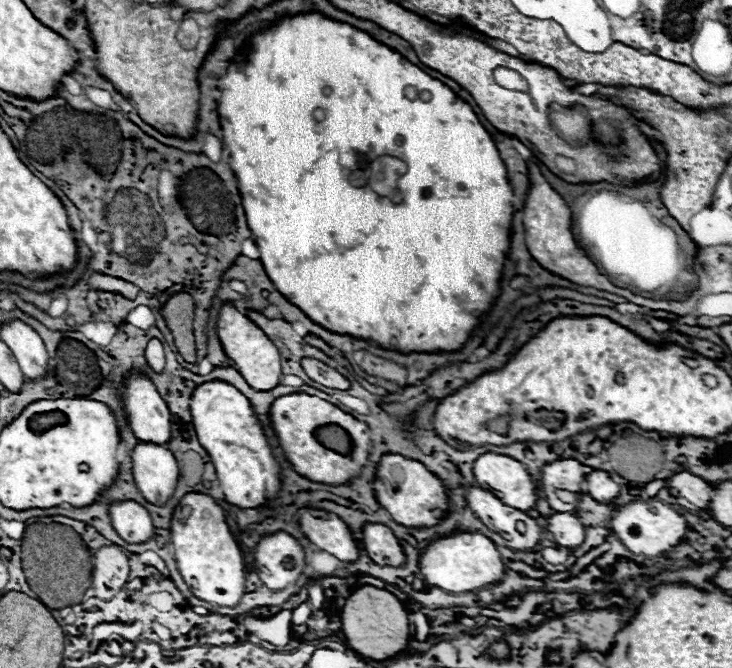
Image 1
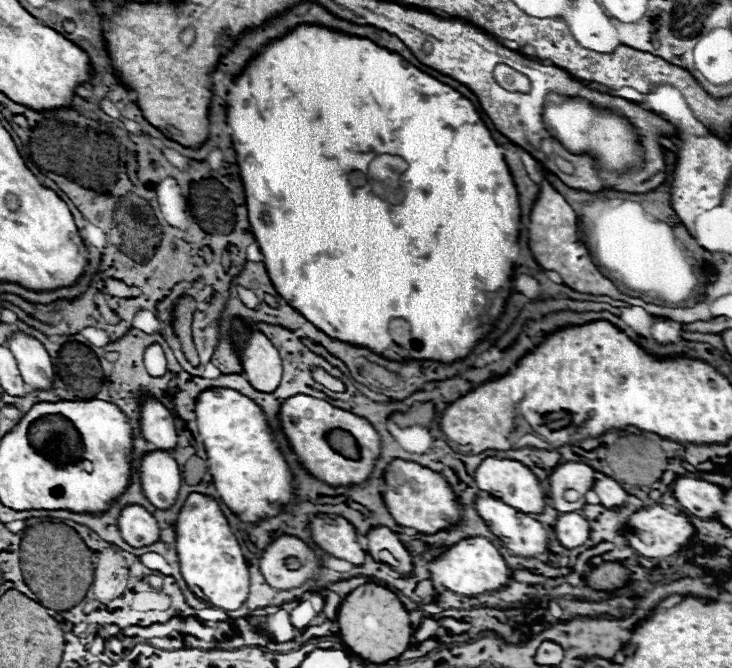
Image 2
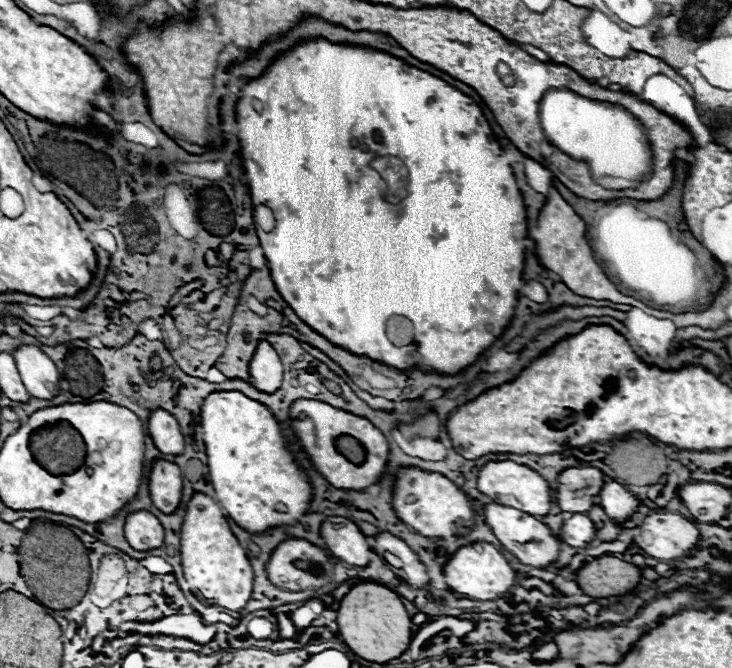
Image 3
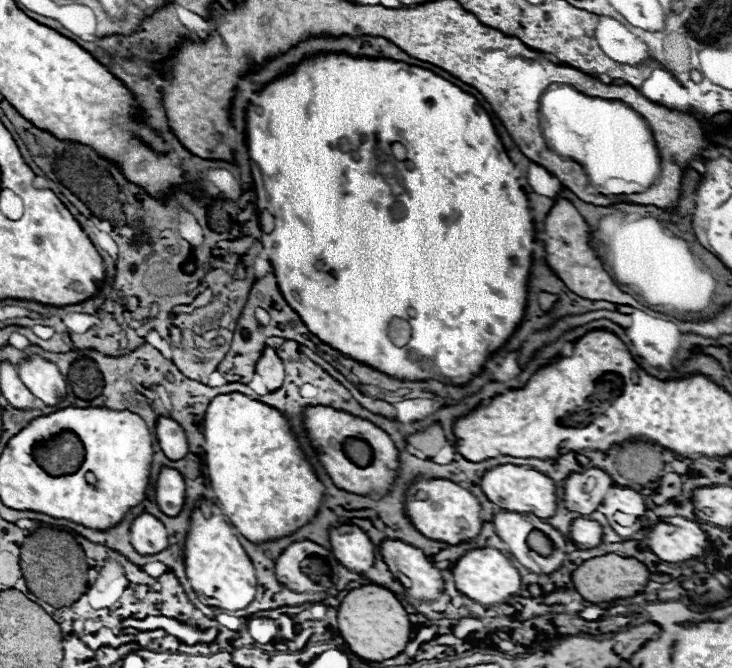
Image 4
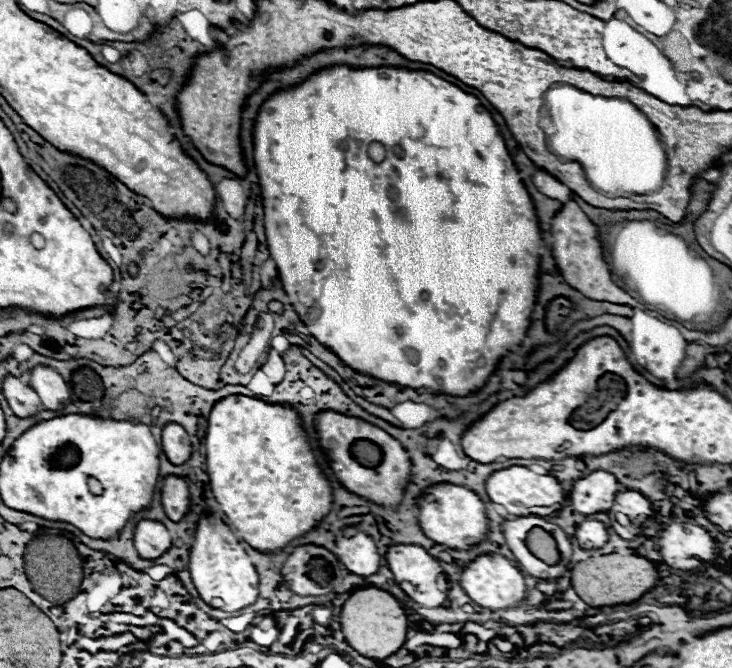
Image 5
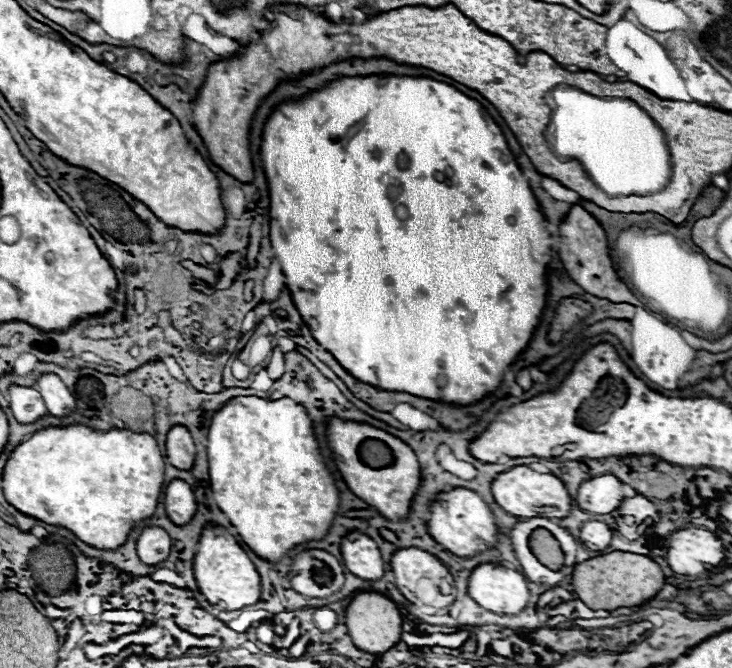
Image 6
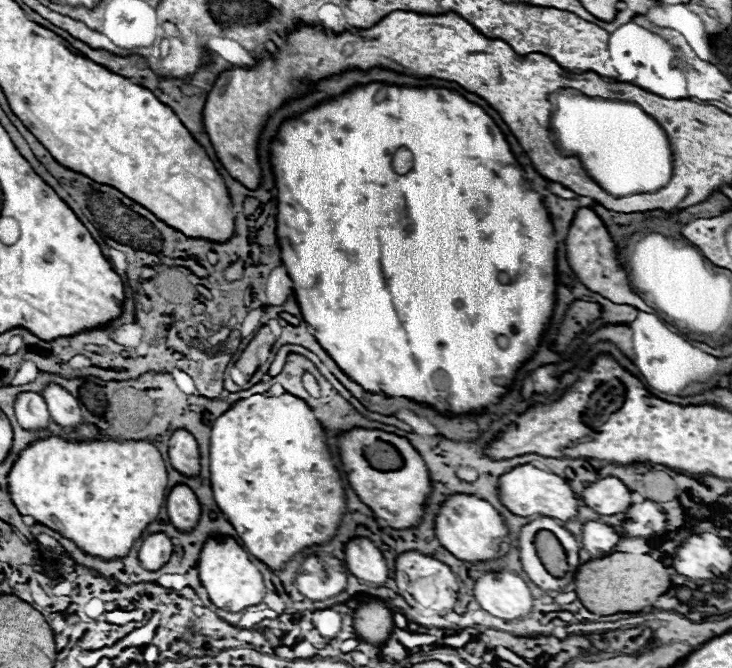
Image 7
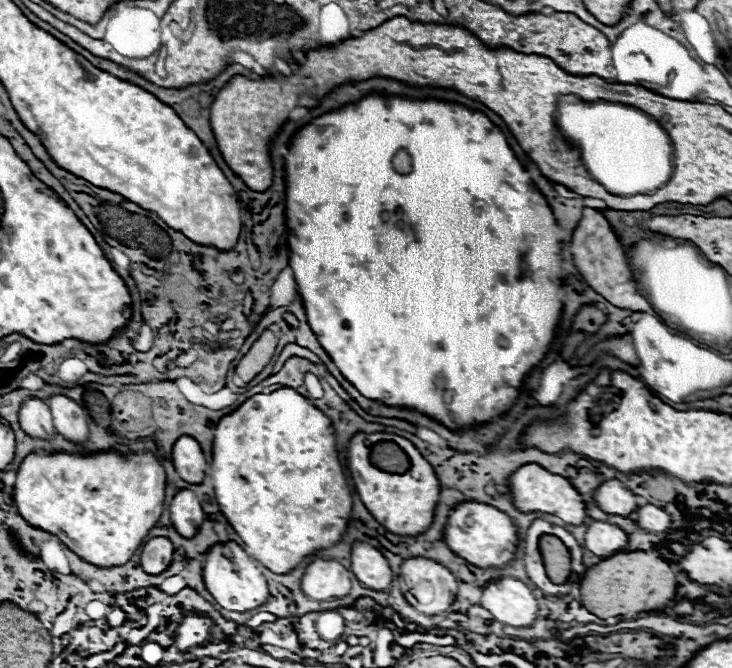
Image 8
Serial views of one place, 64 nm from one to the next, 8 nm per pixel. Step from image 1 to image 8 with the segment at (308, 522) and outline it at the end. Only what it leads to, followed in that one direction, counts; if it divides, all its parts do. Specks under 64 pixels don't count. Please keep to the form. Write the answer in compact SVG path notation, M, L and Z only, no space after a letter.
M358 542L352 548L352 572L362 586L378 592L386 592L394 580L392 568L382 552L364 542Z

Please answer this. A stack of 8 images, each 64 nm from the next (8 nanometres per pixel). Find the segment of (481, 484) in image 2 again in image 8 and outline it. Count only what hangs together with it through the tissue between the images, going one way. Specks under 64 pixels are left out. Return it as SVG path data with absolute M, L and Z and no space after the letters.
M528 464L528 466L518 468L510 476L508 488L510 488L514 504L522 512L538 512L540 510L540 512L558 516L566 524L574 524L574 526L580 526L586 518L586 502L584 502L582 494L566 478L560 478L556 474L548 474L544 468L540 468L536 464Z

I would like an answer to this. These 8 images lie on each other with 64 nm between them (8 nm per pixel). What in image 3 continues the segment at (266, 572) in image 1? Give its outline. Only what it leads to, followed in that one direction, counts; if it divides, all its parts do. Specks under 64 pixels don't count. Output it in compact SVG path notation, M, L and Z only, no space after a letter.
M292 538L288 542L282 542L272 552L270 562L266 566L266 572L268 572L268 578L274 586L280 586L284 590L302 592L308 588L322 588L322 586L330 584L334 578L334 564L336 564L336 558L330 556L326 550L310 544L308 540Z

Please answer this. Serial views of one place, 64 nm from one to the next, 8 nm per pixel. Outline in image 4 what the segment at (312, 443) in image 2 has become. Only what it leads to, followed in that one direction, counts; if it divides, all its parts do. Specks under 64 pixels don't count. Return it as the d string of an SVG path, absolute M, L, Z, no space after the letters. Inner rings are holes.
M312 406L312 408L308 408L304 426L308 430L312 446L318 452L320 462L324 464L326 472L330 474L332 482L338 488L360 494L360 496L368 496L370 492L374 492L378 496L386 496L390 492L390 488L392 488L392 484L394 484L394 480L398 476L400 452L398 452L394 440L384 430L380 430L376 424L372 424L372 422L368 422L364 418L344 414L342 410L332 410L330 406ZM348 438L360 438L360 440L366 440L372 446L374 460L372 460L370 466L358 468L354 462L350 462L350 458L342 450L342 444Z

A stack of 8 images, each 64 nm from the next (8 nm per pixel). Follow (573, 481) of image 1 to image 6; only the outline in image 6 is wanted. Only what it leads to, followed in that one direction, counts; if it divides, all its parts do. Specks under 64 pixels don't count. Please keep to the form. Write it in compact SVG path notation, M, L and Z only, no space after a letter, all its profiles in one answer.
M606 474L582 482L576 496L576 504L592 514L610 514L620 508L626 496L626 486L616 476Z

